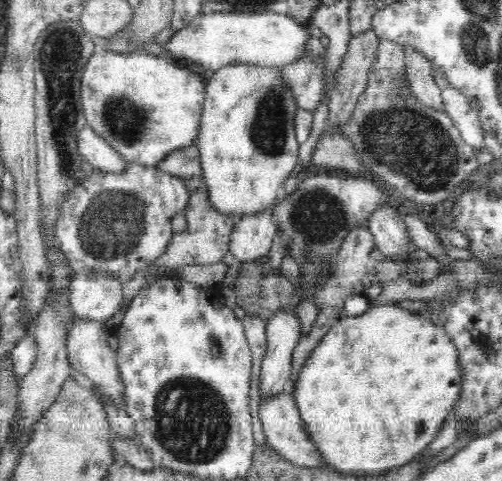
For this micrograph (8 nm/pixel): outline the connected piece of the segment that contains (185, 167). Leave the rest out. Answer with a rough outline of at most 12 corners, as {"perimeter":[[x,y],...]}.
{"perimeter":[[197,146],[181,148],[156,163],[182,179],[201,177]]}

